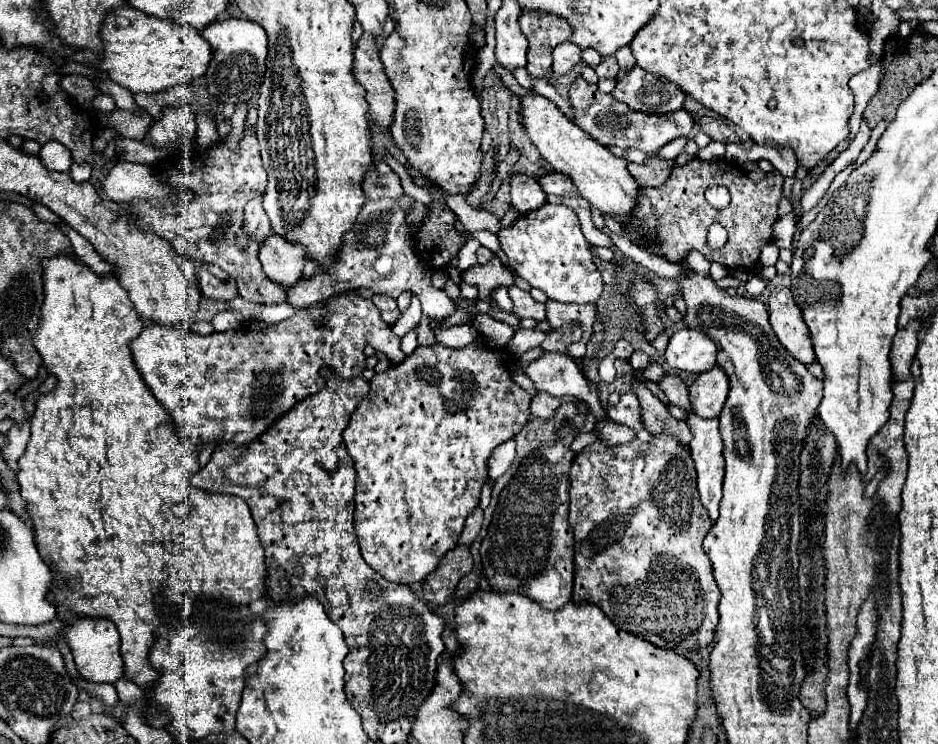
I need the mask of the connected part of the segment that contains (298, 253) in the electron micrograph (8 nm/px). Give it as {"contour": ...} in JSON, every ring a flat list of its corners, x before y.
{"contour":[[275,233,269,235,259,247,259,261,263,265,263,273,281,287,297,283,305,265,305,255,307,249,301,243,287,241]]}

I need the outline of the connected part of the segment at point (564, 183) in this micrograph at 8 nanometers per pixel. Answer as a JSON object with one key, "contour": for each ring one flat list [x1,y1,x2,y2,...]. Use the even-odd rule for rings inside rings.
{"contour":[[547,173,547,175,541,175,537,179,537,183,541,185,541,189,547,193,547,195,569,195,573,193,575,185,571,185,571,181,567,179,567,175,559,175,559,173]]}

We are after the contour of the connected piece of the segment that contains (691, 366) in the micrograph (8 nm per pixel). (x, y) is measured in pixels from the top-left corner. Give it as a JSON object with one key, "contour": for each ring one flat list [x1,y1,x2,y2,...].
{"contour":[[683,329,671,335,665,361,685,373,703,373,715,365,715,343,695,329]]}

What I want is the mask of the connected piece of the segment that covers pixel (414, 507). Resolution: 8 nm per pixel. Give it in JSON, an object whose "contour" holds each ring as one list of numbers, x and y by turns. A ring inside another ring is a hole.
{"contour":[[483,339,483,341,477,341,477,343,463,347,463,349,451,349,445,345,417,347,401,363,391,365,385,373,375,373,373,379,369,381,371,391,363,397,363,401,353,411,351,421,343,433,343,439,345,439,345,447,347,447,349,455,355,461,355,471,357,471,355,535,359,539,361,557,365,559,365,563,371,569,379,571,385,579,401,581,401,583,409,585,415,581,423,581,433,571,433,567,439,565,439,559,443,559,443,555,451,547,455,547,455,543,459,541,459,535,463,531,467,515,479,505,479,493,481,493,483,483,487,481,487,459,489,459,491,451,495,447,499,447,501,443,509,441,511,437,515,437,521,431,521,427,529,421,529,393,511,381,511,373,507,367,509,367,507,361,503,357,499,357,491,347,487,347,487,343]]}

